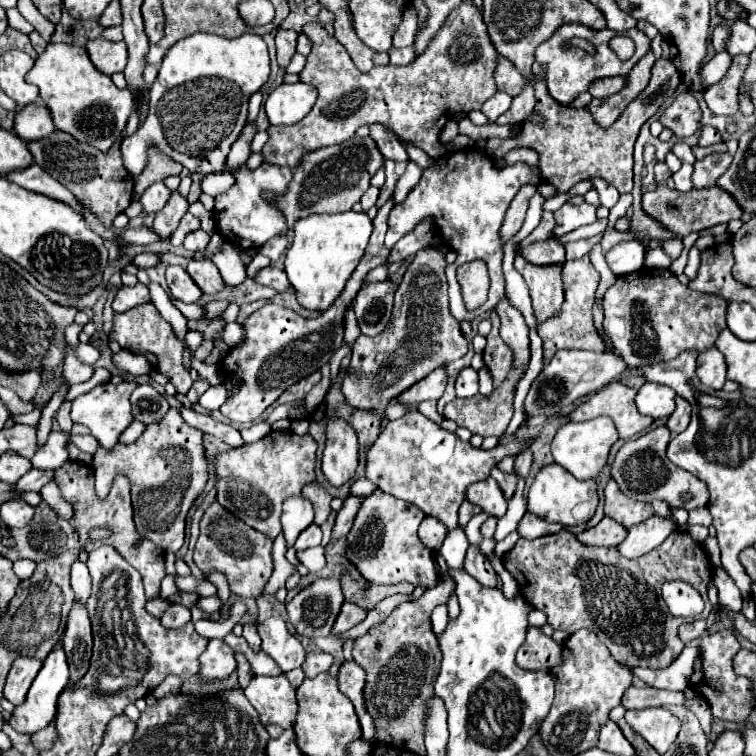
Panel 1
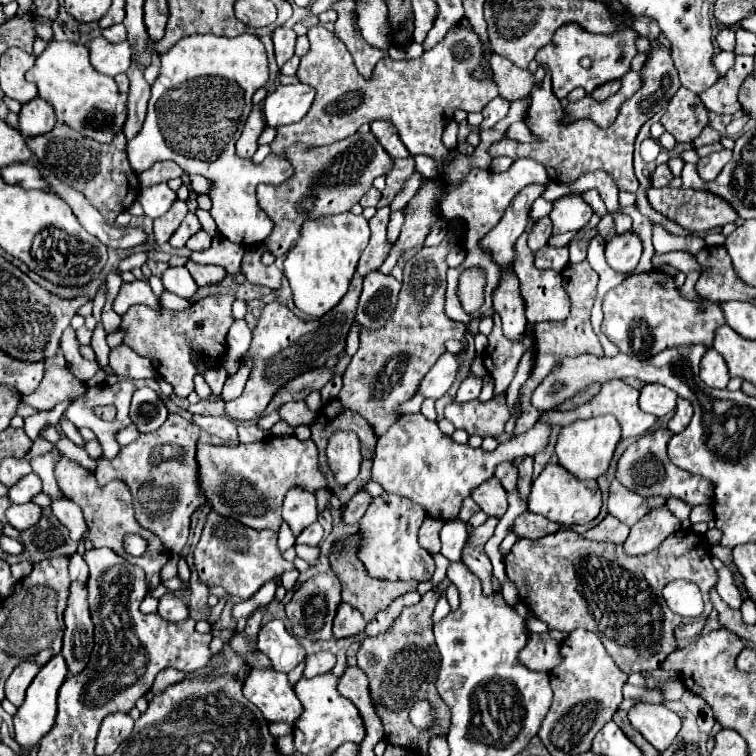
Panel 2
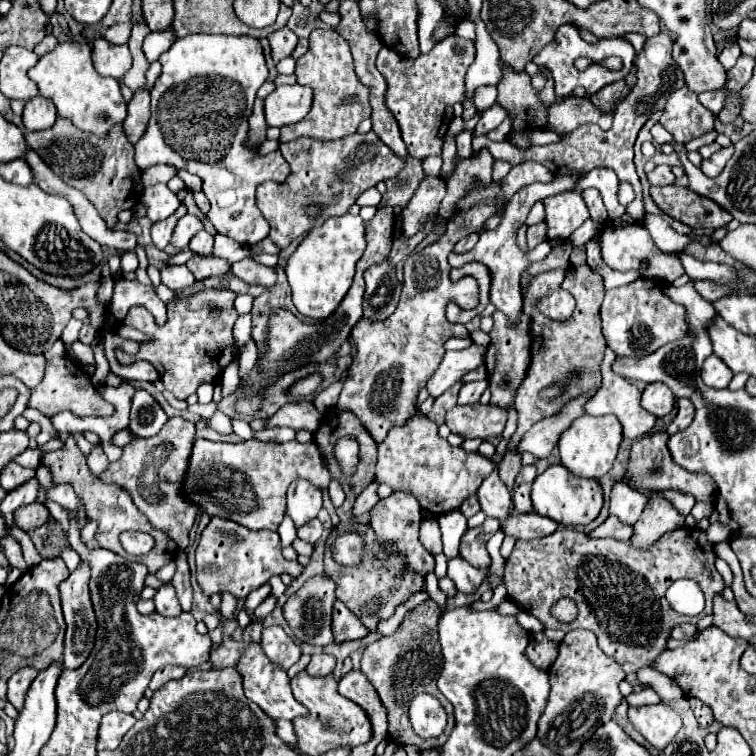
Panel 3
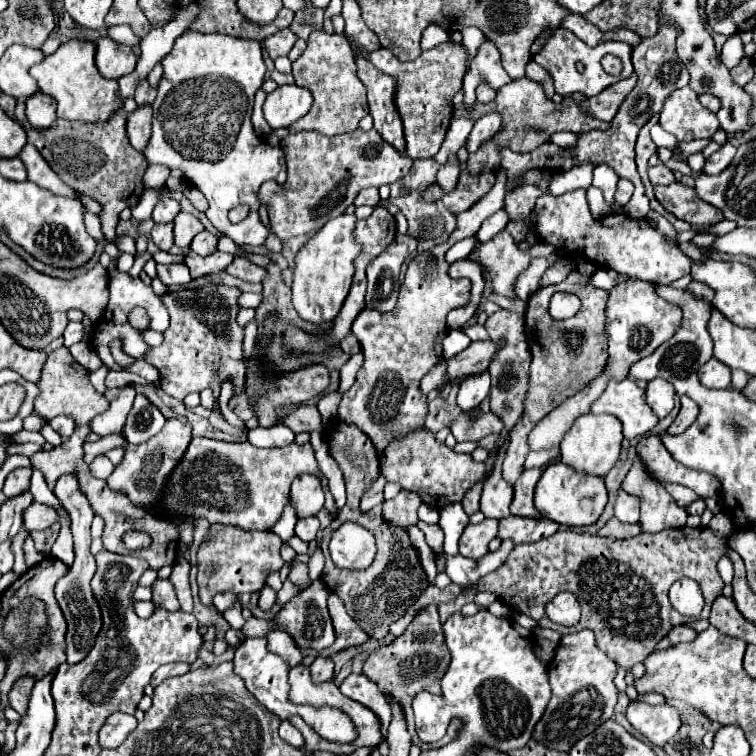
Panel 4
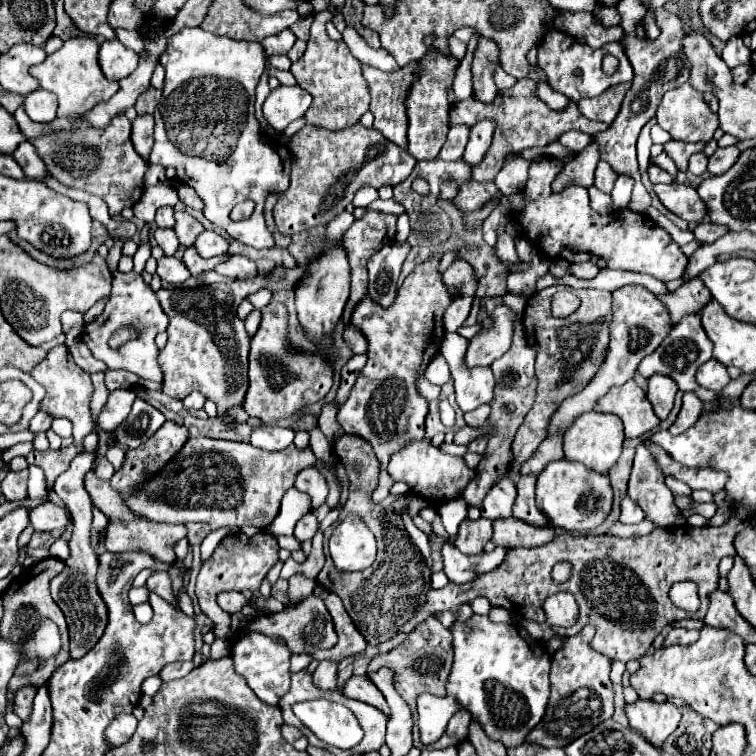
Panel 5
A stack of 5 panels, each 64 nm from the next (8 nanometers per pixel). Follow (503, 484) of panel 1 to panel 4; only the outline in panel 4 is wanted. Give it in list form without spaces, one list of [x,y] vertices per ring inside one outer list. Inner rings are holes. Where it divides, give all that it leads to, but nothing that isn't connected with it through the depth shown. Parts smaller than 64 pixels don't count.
[[[574,270],[564,282],[560,282],[556,286],[540,288],[528,300],[524,316],[526,316],[528,338],[530,338],[528,342],[532,346],[530,388],[528,388],[528,396],[524,402],[524,408],[526,408],[524,416],[520,418],[520,422],[516,424],[516,428],[510,434],[510,444],[508,444],[504,466],[502,466],[502,476],[510,484],[514,484],[518,480],[520,472],[524,470],[524,460],[530,452],[528,432],[532,432],[532,428],[548,412],[552,412],[556,406],[560,406],[566,398],[574,396],[576,392],[586,388],[594,378],[598,378],[598,374],[602,372],[604,362],[608,358],[608,354],[606,354],[606,332],[604,332],[604,326],[606,326],[604,308],[606,308],[608,292],[598,290],[594,286],[586,286],[584,282],[586,282],[586,276],[582,276]],[[556,290],[572,292],[582,300],[582,308],[568,320],[554,320],[548,314],[548,302]]]

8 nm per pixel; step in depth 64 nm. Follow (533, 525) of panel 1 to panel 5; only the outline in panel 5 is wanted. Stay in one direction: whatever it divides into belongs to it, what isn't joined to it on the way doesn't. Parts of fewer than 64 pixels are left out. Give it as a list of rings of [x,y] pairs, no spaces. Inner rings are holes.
[[[516,518],[494,520],[492,542],[500,548],[536,548],[554,538],[554,528],[536,528]]]

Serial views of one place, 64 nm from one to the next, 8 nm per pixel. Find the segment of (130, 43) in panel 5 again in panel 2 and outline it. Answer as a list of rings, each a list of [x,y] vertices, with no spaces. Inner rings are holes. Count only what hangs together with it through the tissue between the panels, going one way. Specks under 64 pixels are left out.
[[[116,24],[116,26],[110,26],[110,28],[103,29],[102,36],[104,36],[108,42],[118,44],[118,42],[124,42],[124,40],[126,40],[126,30],[124,30],[122,24]]]

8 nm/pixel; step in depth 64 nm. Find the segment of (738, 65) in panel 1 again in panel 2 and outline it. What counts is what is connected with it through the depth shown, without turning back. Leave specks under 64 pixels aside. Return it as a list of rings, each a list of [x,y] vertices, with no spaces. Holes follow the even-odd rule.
[[[736,56],[734,66],[720,78],[718,84],[700,94],[702,104],[716,114],[736,114],[740,112],[738,90],[742,82],[752,74],[752,56]]]

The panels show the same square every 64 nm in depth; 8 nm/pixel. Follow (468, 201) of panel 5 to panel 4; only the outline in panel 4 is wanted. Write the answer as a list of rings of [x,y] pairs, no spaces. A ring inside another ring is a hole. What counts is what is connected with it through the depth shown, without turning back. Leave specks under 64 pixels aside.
[[[470,172],[460,174],[458,186],[452,194],[442,196],[442,202],[446,204],[446,208],[452,214],[460,214],[468,208],[472,208],[472,204],[476,204],[476,200],[480,200],[480,196],[484,196],[486,192],[490,192],[492,188],[492,180],[496,180],[494,172],[482,172],[478,176],[472,176]]]

